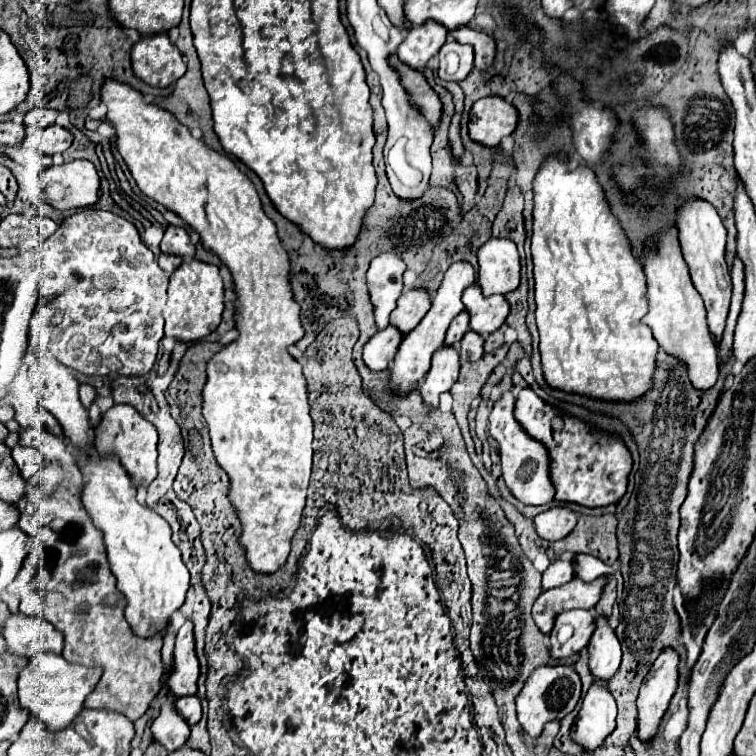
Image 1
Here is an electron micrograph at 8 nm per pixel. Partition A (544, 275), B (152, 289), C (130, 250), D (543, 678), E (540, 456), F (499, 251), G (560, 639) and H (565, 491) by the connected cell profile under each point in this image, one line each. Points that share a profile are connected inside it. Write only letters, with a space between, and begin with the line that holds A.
A
B C
D
E
F
G
H

